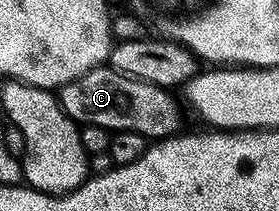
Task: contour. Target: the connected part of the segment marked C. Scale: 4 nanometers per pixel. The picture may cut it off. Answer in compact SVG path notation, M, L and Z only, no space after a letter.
M108 65L83 73L60 88L61 108L78 125L99 125L110 133L134 131L150 141L160 141L180 132L182 104L173 100L172 90L157 87L145 79L123 75Z

